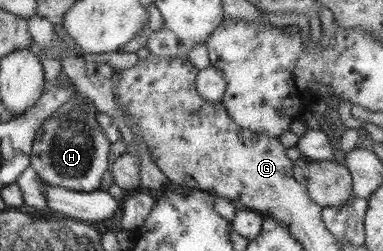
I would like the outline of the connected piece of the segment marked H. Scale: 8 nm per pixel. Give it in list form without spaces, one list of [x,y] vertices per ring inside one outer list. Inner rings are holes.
[[[78,107],[64,113],[56,112],[43,122],[36,134],[30,167],[40,175],[44,184],[80,192],[99,190],[102,176],[110,166],[111,143],[100,128],[95,112],[84,112]]]

